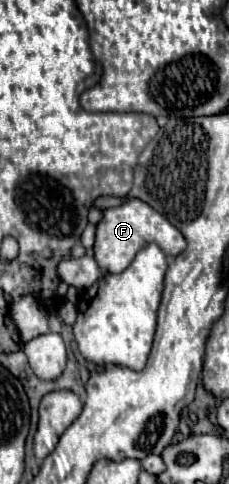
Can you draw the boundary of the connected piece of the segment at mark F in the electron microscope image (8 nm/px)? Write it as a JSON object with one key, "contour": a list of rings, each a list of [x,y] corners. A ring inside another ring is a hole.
{"contour":[[[129,199],[119,207],[103,211],[103,217],[97,223],[93,245],[95,261],[107,273],[121,273],[125,267],[129,267],[135,253],[147,243],[157,243],[165,255],[177,255],[187,247],[185,237],[161,213],[157,213],[141,199]]]}

